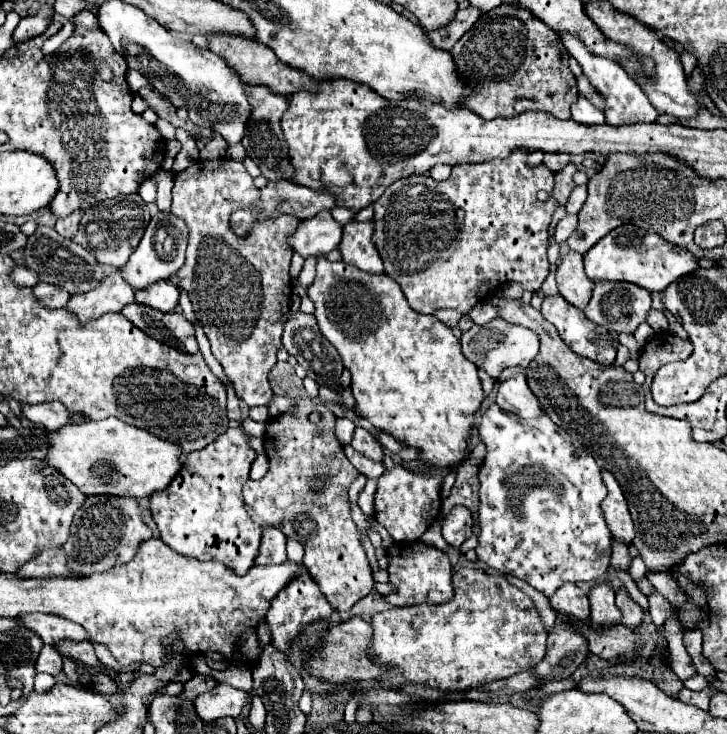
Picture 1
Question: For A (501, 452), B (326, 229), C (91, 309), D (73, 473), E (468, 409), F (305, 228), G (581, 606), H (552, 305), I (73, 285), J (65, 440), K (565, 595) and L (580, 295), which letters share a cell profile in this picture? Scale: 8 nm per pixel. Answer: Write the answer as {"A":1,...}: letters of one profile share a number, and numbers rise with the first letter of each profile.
{"A":1,"B":2,"C":3,"D":4,"E":5,"F":2,"G":6,"H":7,"I":8,"J":4,"K":6,"L":9}

